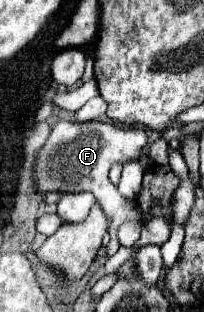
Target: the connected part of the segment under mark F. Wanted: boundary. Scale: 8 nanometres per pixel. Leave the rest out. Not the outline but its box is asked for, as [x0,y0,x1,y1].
[35,121,147,256]

